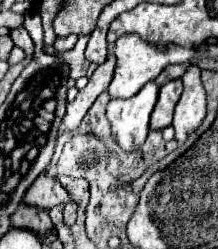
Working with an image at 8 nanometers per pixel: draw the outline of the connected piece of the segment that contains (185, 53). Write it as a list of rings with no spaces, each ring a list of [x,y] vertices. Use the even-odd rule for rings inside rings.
[[[125,34],[115,42],[115,56],[117,56],[115,76],[107,92],[111,98],[133,98],[147,82],[155,80],[155,76],[159,76],[159,72],[167,64],[189,64],[193,58],[199,56],[199,52],[195,48],[167,48],[167,52],[159,52],[157,48],[151,48],[151,44],[143,44],[139,36]]]

